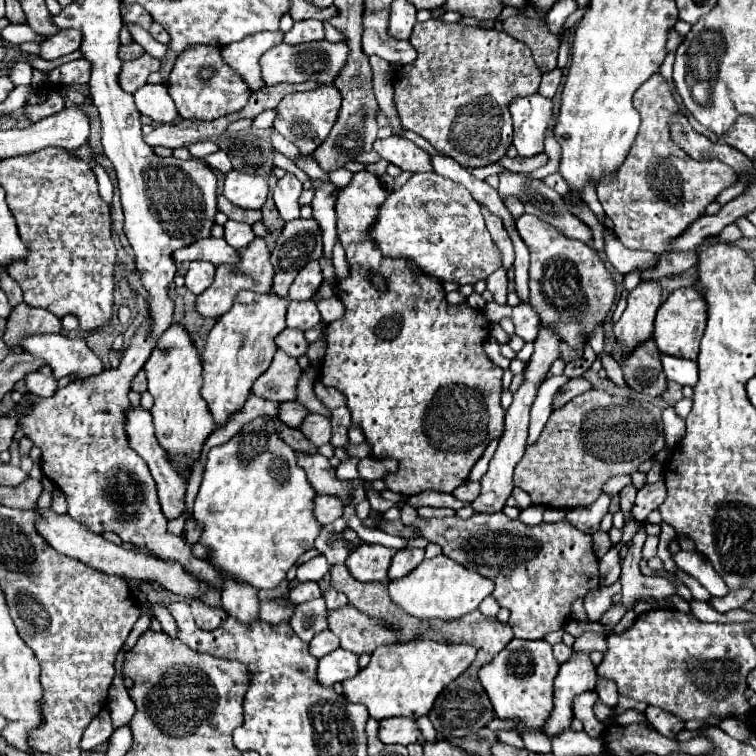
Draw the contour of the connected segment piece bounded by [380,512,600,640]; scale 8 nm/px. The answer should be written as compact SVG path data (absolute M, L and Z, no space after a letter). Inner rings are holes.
M474 512L468 520L458 516L440 520L416 518L412 526L404 526L400 520L384 520L380 530L402 538L424 536L430 542L440 544L444 556L490 578L494 582L492 596L500 608L510 610L508 624L516 638L538 640L552 630L560 630L570 618L572 602L584 598L588 590L596 590L600 586L598 558L592 550L592 536L574 528L568 520L558 524L542 522L536 526L524 526L520 520L510 520L504 512ZM414 530L420 534L412 534Z

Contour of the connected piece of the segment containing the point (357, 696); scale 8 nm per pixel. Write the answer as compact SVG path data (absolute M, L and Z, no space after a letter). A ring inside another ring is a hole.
M414 640L408 644L390 644L374 650L372 660L366 668L362 668L354 678L342 682L344 698L354 704L364 704L372 718L392 718L404 716L410 720L418 720L426 716L436 696L458 678L476 658L476 650L472 646L450 646L438 644L434 640Z

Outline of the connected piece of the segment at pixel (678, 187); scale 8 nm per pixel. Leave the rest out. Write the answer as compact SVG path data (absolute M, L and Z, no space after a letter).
M652 76L638 88L634 94L634 108L642 118L640 130L626 162L618 168L614 178L598 186L598 200L606 216L614 222L618 240L626 248L662 254L668 250L672 238L680 236L696 218L704 214L704 208L714 202L724 188L732 186L736 174L730 166L718 160L692 160L670 140L668 118L672 112L680 112L680 108L662 76Z

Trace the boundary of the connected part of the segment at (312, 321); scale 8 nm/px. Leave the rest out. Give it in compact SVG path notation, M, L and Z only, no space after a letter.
M312 300L304 302L290 302L288 314L286 314L286 326L296 330L310 330L320 322L320 312Z

